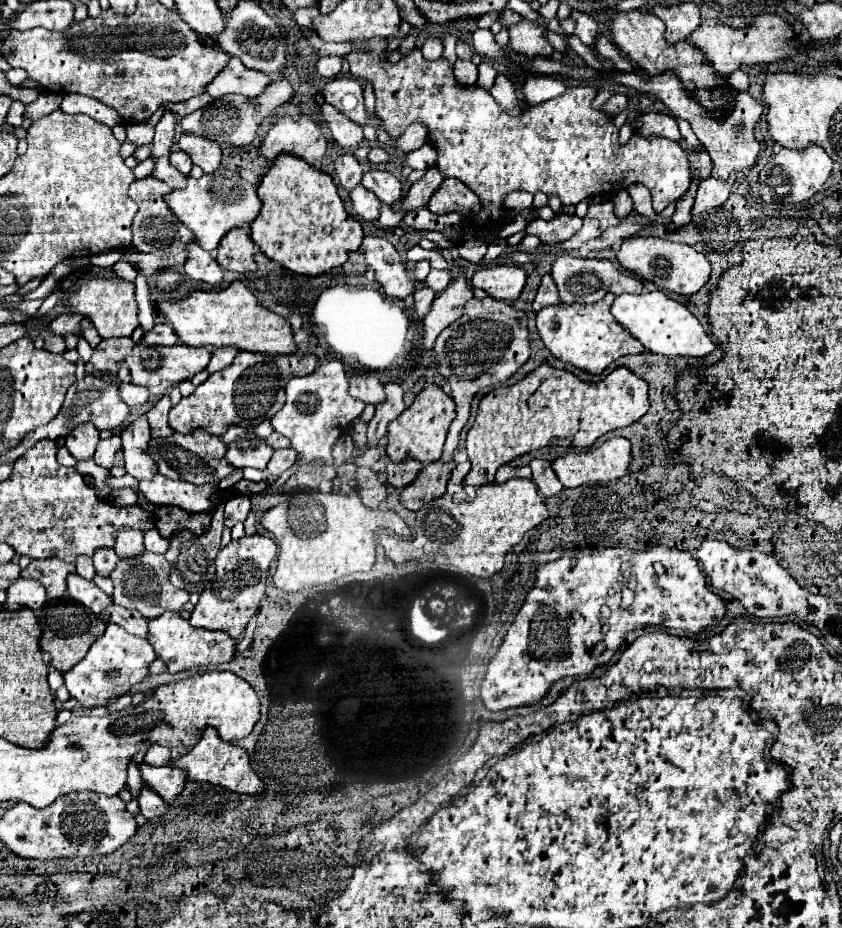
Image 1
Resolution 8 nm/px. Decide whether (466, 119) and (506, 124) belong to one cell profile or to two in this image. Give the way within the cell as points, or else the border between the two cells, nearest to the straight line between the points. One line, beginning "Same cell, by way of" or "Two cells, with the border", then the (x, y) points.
Same cell, by way of (487, 118)

